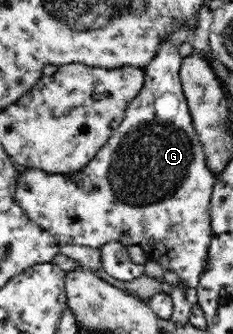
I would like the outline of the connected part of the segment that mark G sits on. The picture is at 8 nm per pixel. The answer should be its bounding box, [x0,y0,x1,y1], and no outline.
[16,36,217,288]

